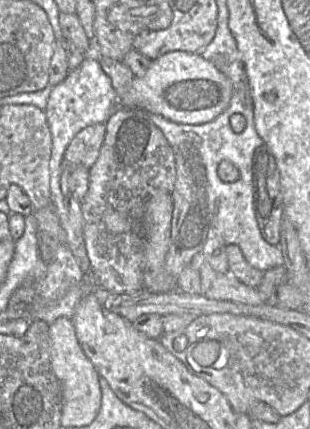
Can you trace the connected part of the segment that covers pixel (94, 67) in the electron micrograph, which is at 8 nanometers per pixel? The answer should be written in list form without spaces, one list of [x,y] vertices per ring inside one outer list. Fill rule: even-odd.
[[[94,53],[85,56],[81,65],[74,70],[69,71],[67,77],[50,91],[47,106],[44,109],[48,126],[52,137],[52,150],[50,158],[50,199],[56,213],[59,216],[60,223],[63,224],[60,217],[61,208],[64,207],[63,195],[61,192],[61,172],[64,153],[71,143],[72,139],[84,128],[94,124],[106,124],[108,118],[115,111],[117,104],[117,94],[112,86],[110,77],[102,70],[98,58]]]

